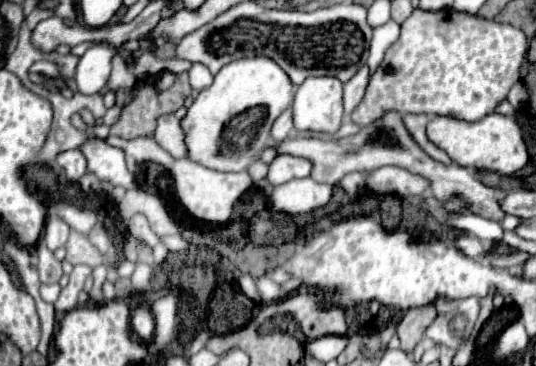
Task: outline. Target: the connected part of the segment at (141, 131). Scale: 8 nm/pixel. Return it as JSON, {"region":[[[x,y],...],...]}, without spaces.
{"region":[[[188,72],[176,74],[176,80],[174,80],[174,84],[168,90],[154,88],[154,84],[150,84],[150,80],[142,82],[142,86],[138,84],[136,88],[132,88],[130,104],[126,104],[122,108],[122,116],[118,118],[118,122],[110,126],[110,134],[118,136],[118,138],[124,138],[124,140],[134,140],[134,138],[152,134],[152,130],[156,128],[156,120],[162,114],[174,114],[178,108],[182,108],[184,100],[190,96],[190,92],[192,92],[192,88],[188,84]]]}

